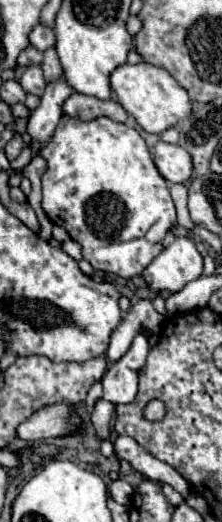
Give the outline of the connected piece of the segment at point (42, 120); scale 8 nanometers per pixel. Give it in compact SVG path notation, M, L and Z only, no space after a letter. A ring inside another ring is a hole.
M64 78L46 86L40 106L30 114L28 126L26 126L26 132L32 138L30 148L34 154L40 152L40 148L44 148L48 140L52 140L52 132L62 118L62 104L70 94L72 94L72 88L66 84Z

